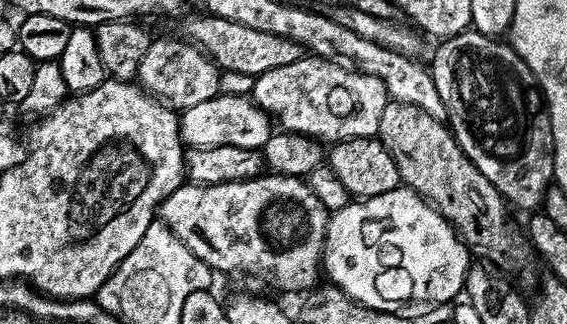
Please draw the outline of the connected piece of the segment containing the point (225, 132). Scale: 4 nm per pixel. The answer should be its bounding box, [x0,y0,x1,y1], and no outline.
[180,94,272,151]

